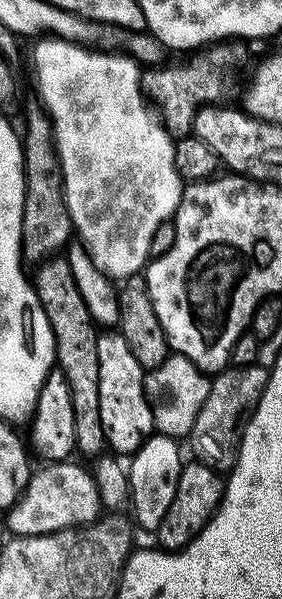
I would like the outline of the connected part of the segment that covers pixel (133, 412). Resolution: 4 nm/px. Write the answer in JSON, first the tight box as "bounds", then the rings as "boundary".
{"bounds":[97,330,155,454],"boundary":[[[107,330],[100,335],[97,342],[97,358],[103,439],[112,453],[133,454],[142,446],[144,440],[152,435],[155,427],[151,407],[147,401],[147,391],[143,388],[145,370],[139,365],[137,358],[133,358],[129,342],[125,342],[125,338],[118,330]]]}

